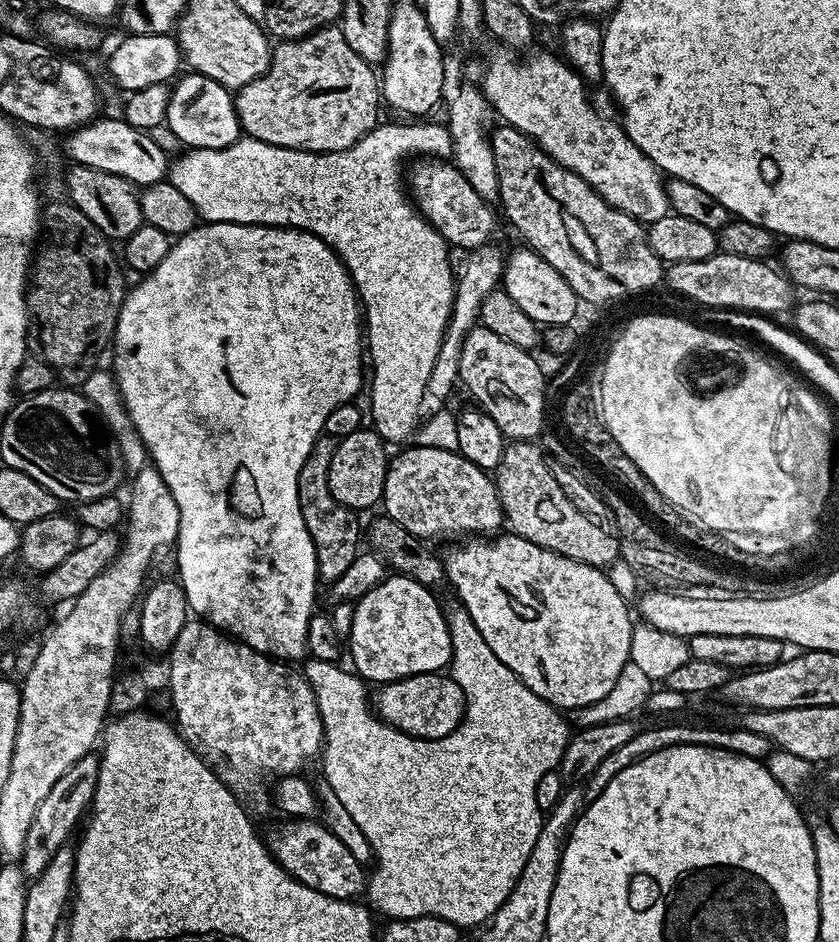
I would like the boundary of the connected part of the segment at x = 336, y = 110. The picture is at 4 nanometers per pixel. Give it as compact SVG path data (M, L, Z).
M338 26L320 28L301 40L281 40L272 48L268 69L254 82L242 86L234 96L241 129L251 139L283 148L307 152L337 152L354 146L381 119L382 84L368 64L350 50Z

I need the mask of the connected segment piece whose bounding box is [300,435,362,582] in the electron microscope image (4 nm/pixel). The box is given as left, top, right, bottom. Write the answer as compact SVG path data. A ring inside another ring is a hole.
M321 435L314 442L306 462L302 462L300 471L300 509L306 522L306 530L314 542L316 551L316 570L321 581L331 582L342 578L358 555L362 544L362 524L356 521L357 513L342 506L334 494L330 494L330 461L334 458L337 437Z

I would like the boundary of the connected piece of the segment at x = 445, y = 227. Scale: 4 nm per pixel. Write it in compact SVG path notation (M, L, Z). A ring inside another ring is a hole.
M444 158L417 160L420 161L412 168L410 196L419 208L420 215L444 235L453 249L471 250L485 247L491 241L488 239L496 232L497 209L489 201L483 200L478 190L470 186L470 182L466 182L466 178L456 169L455 163Z

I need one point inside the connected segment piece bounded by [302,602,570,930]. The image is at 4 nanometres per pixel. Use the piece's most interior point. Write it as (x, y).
(451, 821)

